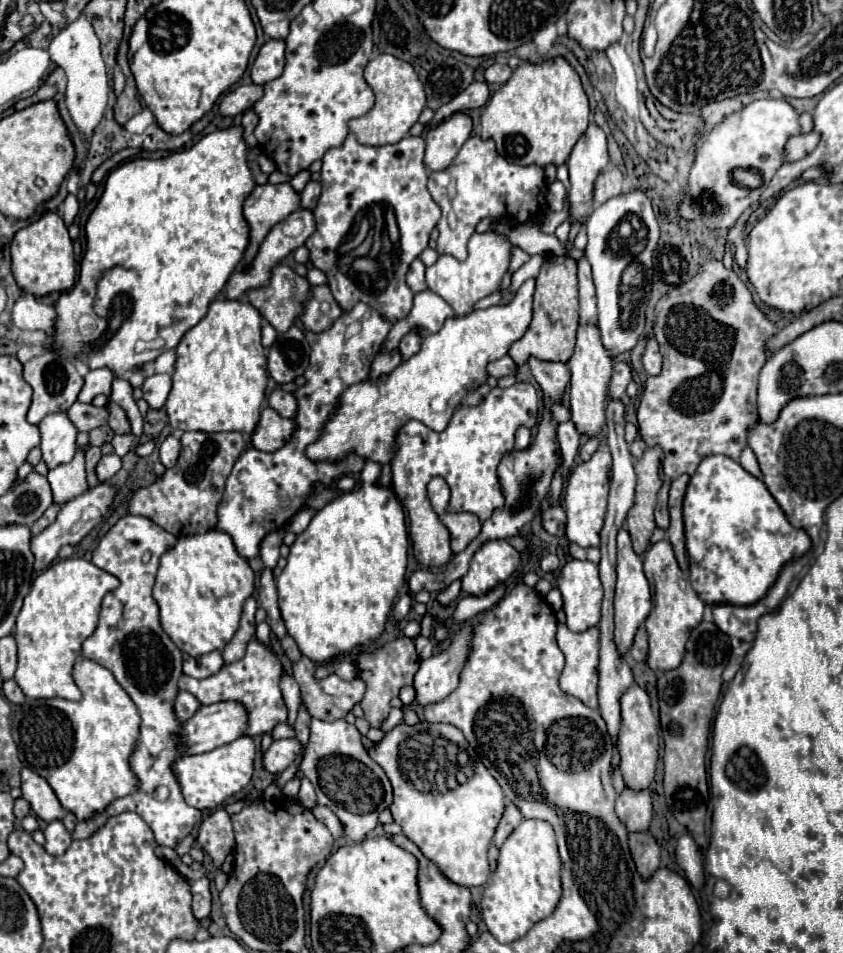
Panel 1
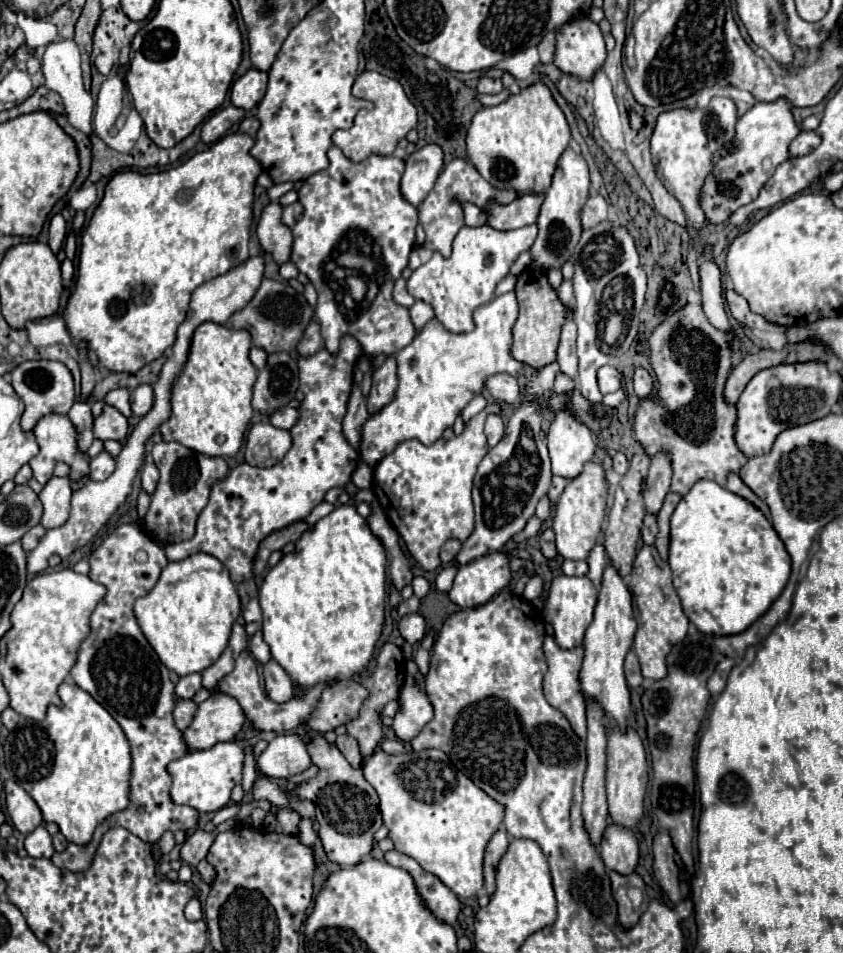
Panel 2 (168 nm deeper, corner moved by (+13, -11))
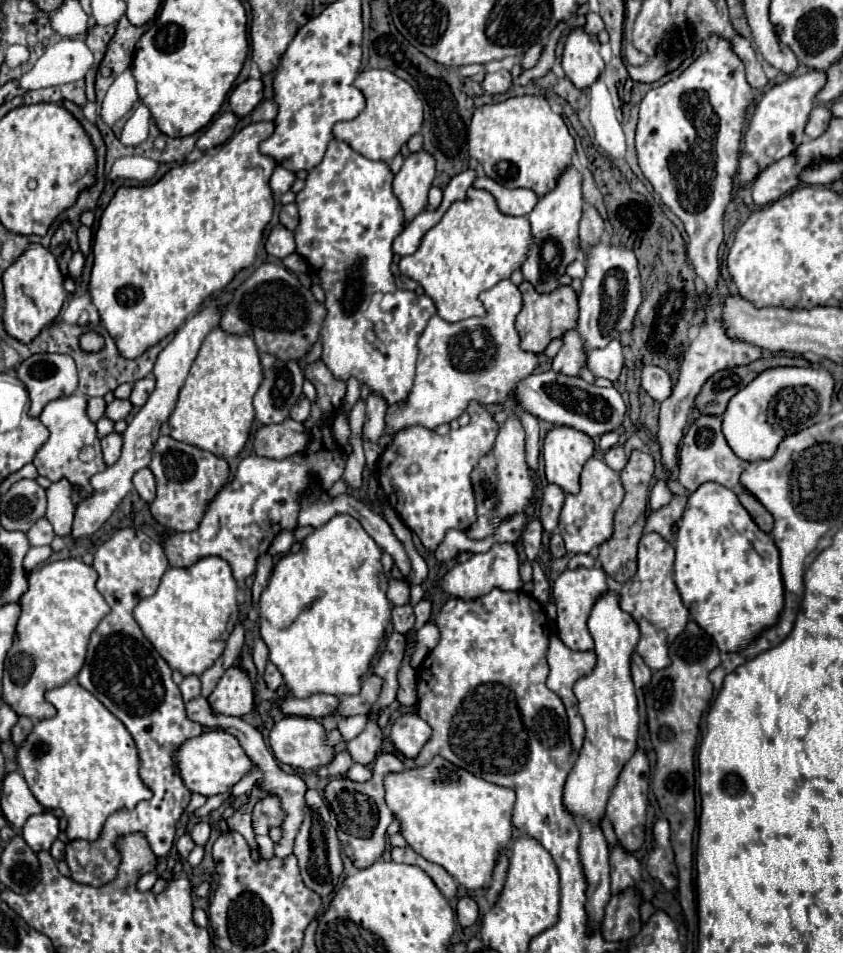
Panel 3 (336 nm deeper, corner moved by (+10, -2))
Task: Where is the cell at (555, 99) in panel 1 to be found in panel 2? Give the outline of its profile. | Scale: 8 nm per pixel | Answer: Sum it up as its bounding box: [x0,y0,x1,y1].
[466,82,570,194]

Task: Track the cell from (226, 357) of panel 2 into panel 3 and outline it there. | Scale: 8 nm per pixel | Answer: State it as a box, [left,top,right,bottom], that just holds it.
[169,327,263,459]

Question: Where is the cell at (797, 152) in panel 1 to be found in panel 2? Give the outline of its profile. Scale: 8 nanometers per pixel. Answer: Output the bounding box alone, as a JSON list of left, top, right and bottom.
[790,132,820,156]

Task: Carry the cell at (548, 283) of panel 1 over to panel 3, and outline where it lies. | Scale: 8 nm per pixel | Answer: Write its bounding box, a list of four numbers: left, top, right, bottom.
[517,281,579,353]

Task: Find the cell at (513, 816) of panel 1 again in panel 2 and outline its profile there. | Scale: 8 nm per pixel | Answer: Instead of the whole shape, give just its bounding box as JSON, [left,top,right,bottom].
[484,828,508,894]

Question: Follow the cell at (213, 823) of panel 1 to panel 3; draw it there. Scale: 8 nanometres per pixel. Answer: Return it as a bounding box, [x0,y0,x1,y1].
[175,833,195,859]

